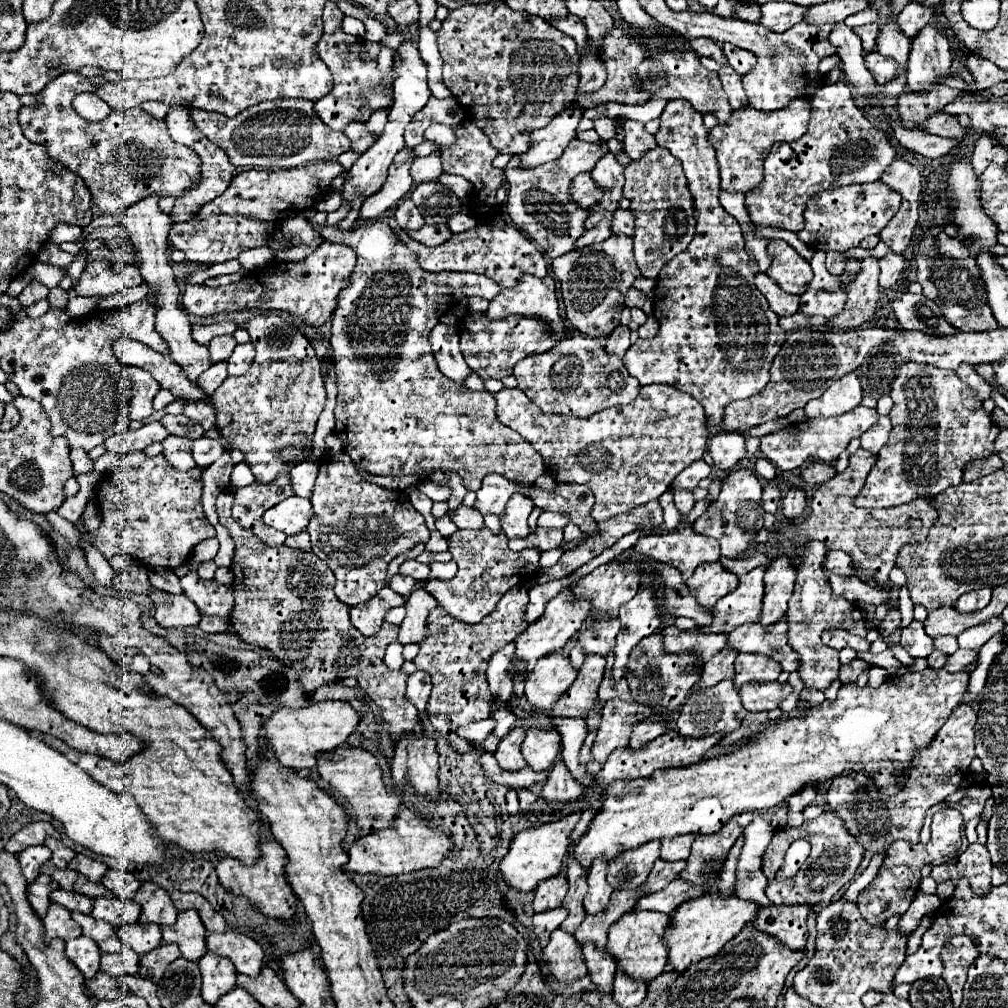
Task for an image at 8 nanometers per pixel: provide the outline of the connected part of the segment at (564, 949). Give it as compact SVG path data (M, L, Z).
M555 929L551 933L549 945L543 949L543 959L551 977L559 985L573 985L575 981L587 975L579 943L573 939L573 935L561 929Z

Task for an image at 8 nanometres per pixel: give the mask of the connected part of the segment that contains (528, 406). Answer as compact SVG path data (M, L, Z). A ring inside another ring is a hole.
M645 385L641 387L639 397L629 405L603 409L587 419L545 415L521 389L501 389L495 395L497 401L497 419L515 429L525 441L529 441L543 457L547 473L555 483L569 485L587 485L595 497L591 516L601 523L615 515L629 513L631 509L645 505L665 493L677 473L689 467L693 461L701 459L709 431L705 429L705 411L699 401L681 393L669 385Z

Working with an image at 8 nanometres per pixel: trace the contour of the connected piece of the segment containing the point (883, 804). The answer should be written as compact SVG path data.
M957 705L931 745L915 749L911 767L897 779L901 791L895 795L883 795L879 789L875 789L875 783L871 777L867 777L867 773L841 773L839 777L831 779L827 789L827 803L869 855L885 855L889 845L897 839L919 843L919 831L923 827L927 809L955 793L969 773L969 765L975 759L975 721L977 713L969 705Z

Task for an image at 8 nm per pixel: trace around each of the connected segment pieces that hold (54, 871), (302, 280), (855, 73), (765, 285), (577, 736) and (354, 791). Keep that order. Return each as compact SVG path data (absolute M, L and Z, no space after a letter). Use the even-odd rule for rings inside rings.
M47 861L47 863L43 865L41 873L47 873L47 875L55 877L55 881L59 883L59 887L61 887L61 889L65 889L65 891L71 891L73 881L75 881L75 879L77 879L77 875L79 875L77 871L71 871L71 869L57 869L51 861Z
M323 241L323 245L313 251L303 263L279 263L275 267L263 267L245 275L239 283L225 287L207 285L187 285L183 293L185 311L207 317L221 311L235 309L265 309L265 311L289 311L299 315L305 323L319 327L323 325L337 307L337 295L343 285L349 285L349 275L355 267L355 253L351 247L333 245Z
M837 23L829 35L829 43L837 47L837 55L843 59L843 75L853 85L855 95L875 95L875 79L865 67L861 37L845 23Z
M765 273L755 275L755 285L765 295L765 299L769 301L769 307L777 315L793 315L793 313L797 313L799 295L783 293L783 289L779 289L779 285L775 285L775 281L771 281Z
M553 717L553 723L557 725L557 731L563 737L563 761L571 775L584 787L592 785L596 777L586 774L586 765L579 763L579 749L587 737L587 725L585 719L561 719Z
M339 747L331 753L319 753L317 773L335 795L343 797L351 805L351 809L357 817L357 825L361 827L361 831L365 835L389 829L393 825L393 819L397 815L397 807L401 803L401 795L385 791L385 785L381 781L381 769L369 751L355 749L355 747ZM331 755L339 755L341 759L333 761Z

